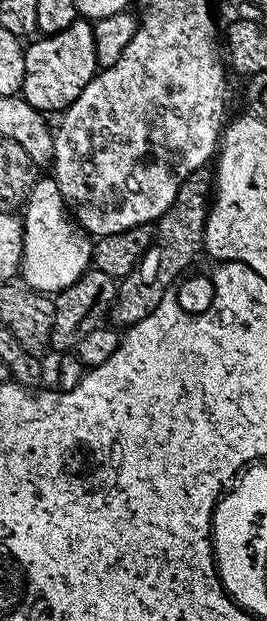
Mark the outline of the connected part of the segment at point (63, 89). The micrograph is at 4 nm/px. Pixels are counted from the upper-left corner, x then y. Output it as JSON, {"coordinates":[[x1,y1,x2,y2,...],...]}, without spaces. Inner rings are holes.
{"coordinates":[[79,19,71,23,67,31,38,36,33,43,33,46,29,45,25,49,26,77,21,93,27,104,40,109,42,113,60,114,69,108,83,87,87,87,87,83,91,83,91,79,99,72,92,24,88,20]]}

